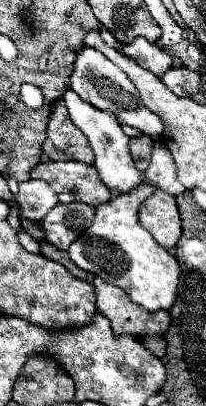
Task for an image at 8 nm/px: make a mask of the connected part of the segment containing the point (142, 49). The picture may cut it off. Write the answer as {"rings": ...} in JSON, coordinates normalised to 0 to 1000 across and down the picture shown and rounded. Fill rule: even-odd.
{"rings":[[[660,91],[641,106],[602,106],[573,126],[631,145],[650,145],[680,165],[738,175],[748,185],[786,185],[835,165],[835,140],[796,131],[757,106],[709,101],[699,91]]]}

